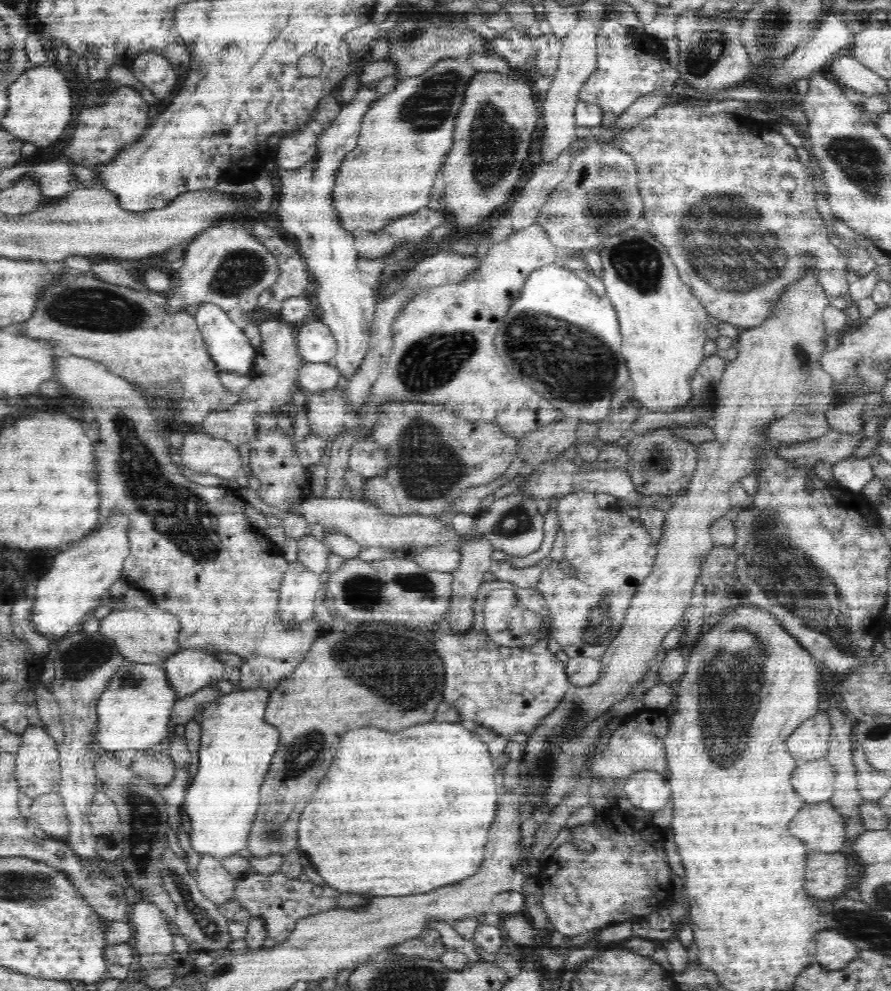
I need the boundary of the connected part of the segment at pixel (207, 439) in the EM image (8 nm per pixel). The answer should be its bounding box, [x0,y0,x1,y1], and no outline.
[178,428,248,488]

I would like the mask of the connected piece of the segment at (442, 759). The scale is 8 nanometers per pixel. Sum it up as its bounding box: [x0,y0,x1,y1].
[298,721,501,896]

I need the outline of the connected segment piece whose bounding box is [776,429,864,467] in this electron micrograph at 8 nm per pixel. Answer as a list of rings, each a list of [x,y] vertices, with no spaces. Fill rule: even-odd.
[[[830,429],[824,436],[808,442],[780,444],[776,453],[786,461],[794,461],[800,467],[813,466],[818,460],[834,465],[852,456],[863,441],[863,436],[862,430],[857,433],[842,433]]]

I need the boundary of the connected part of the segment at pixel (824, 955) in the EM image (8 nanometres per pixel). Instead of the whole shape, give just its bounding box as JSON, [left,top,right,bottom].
[814,928,859,970]

